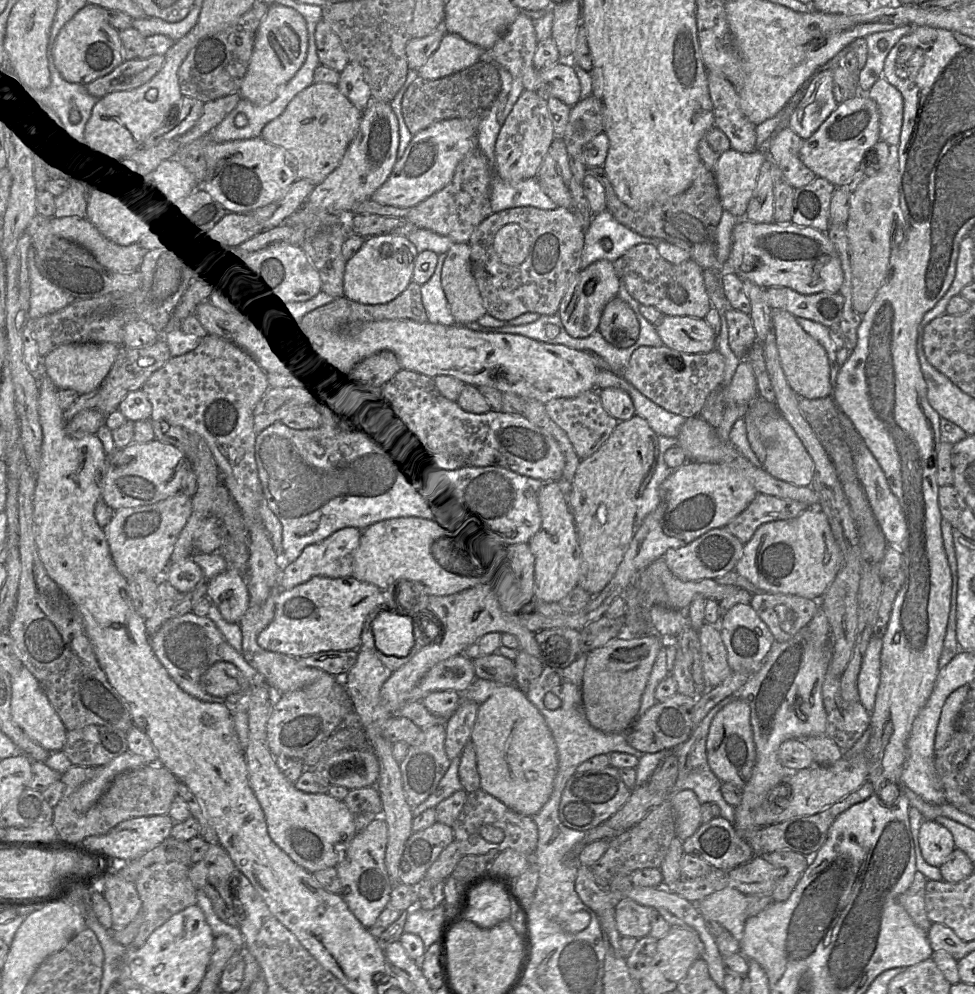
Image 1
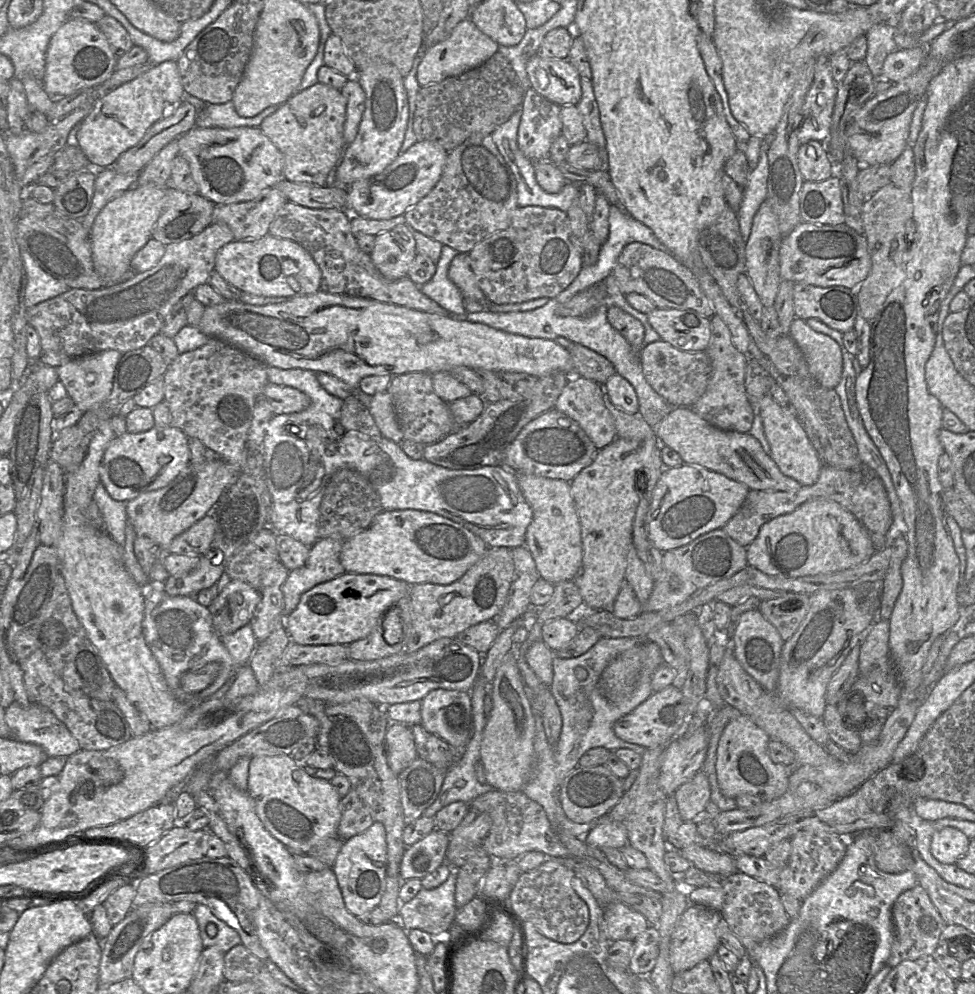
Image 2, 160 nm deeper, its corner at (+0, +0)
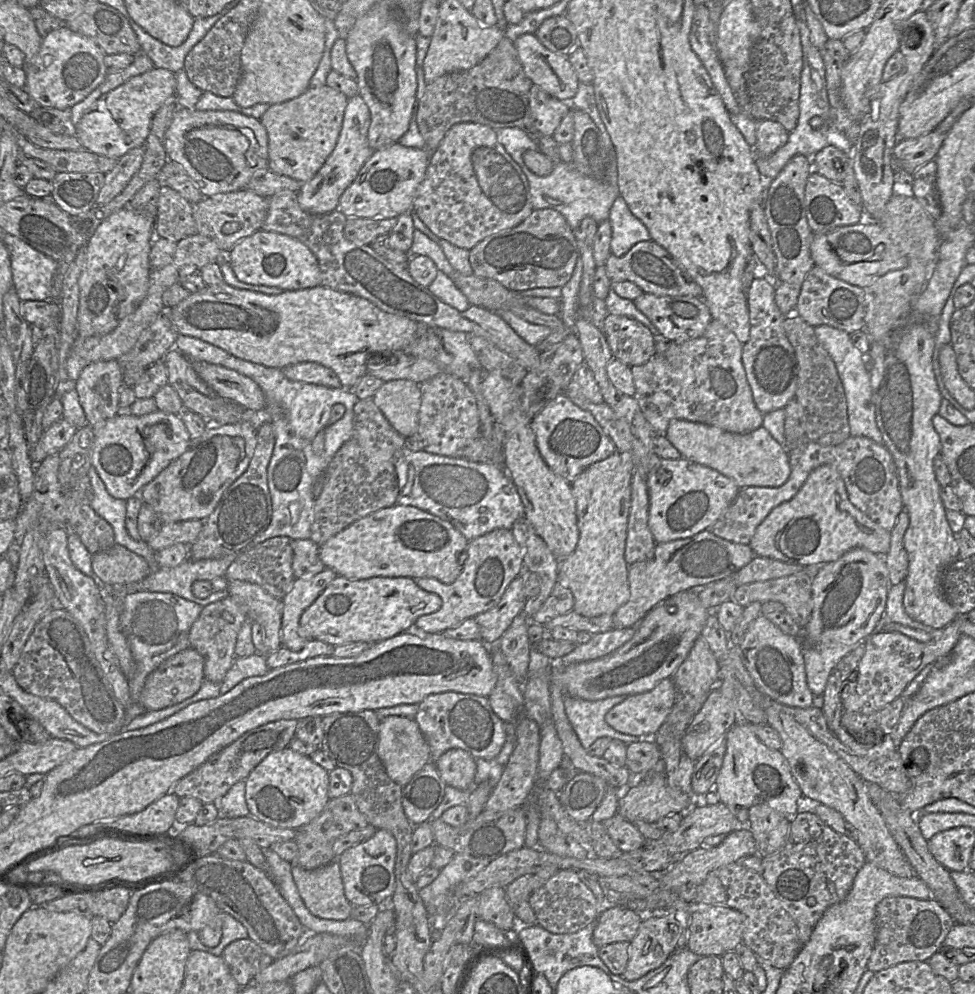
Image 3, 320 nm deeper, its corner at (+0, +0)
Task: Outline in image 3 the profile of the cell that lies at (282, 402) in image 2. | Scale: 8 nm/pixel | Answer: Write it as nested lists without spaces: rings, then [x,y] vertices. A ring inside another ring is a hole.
[[[192,360],[191,363],[199,378],[219,396],[247,409],[263,413],[266,399],[255,381],[221,365],[200,360]]]

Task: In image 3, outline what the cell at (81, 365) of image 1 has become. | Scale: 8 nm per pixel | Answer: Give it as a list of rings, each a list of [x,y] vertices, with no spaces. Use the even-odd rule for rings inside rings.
[[[118,360],[92,362],[84,367],[75,391],[87,422],[106,422],[117,415],[122,386],[122,368]]]

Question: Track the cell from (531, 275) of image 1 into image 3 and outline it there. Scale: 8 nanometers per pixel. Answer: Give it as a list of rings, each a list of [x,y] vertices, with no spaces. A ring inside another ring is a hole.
[[[551,208],[533,210],[519,225],[485,238],[469,252],[474,275],[496,280],[514,292],[562,288],[570,280],[578,257],[575,232],[565,217]]]

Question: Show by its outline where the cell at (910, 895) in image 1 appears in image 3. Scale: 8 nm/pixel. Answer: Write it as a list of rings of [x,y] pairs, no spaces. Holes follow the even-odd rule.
[[[886,897],[875,911],[875,942],[867,963],[867,970],[874,973],[909,961],[928,961],[940,950],[955,922],[934,898],[920,900],[912,897]]]

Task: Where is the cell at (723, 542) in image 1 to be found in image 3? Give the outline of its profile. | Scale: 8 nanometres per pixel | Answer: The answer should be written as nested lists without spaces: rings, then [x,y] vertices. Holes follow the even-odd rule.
[[[709,529],[665,543],[657,543],[652,559],[628,567],[630,596],[613,614],[614,629],[636,628],[649,611],[661,601],[693,587],[730,577],[749,564],[755,556],[748,544],[737,544],[713,534]]]

